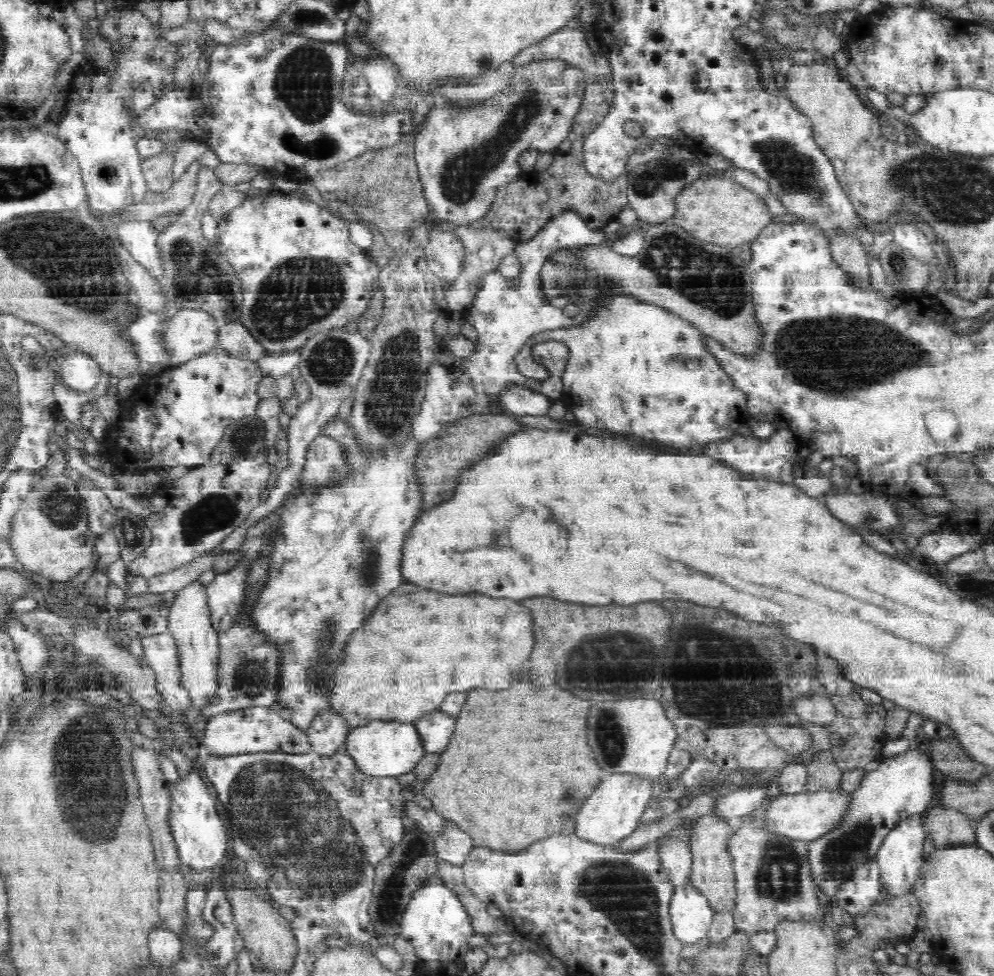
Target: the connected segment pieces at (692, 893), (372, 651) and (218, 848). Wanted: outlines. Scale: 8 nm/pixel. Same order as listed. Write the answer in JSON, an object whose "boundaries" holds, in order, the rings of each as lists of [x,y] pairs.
{"boundaries":[[[[692,883],[673,886],[669,913],[673,931],[683,944],[704,939],[713,923],[714,908]]],[[[405,582],[386,596],[374,616],[370,616],[366,624],[354,632],[354,636],[350,636],[342,656],[343,665],[335,672],[332,708],[344,715],[351,728],[375,719],[414,723],[436,712],[440,702],[451,693],[466,692],[466,688],[474,686],[504,690],[510,686],[514,676],[520,676],[520,666],[534,650],[535,631],[530,628],[532,624],[534,617],[530,609],[512,598],[490,598],[488,594],[478,592],[450,596]]],[[[191,765],[190,772],[186,776],[179,776],[177,782],[169,783],[168,816],[166,823],[170,829],[170,835],[177,846],[181,862],[192,870],[204,868],[220,869],[219,861],[226,852],[227,834],[225,826],[214,804],[214,791],[206,780],[200,765]]]]}

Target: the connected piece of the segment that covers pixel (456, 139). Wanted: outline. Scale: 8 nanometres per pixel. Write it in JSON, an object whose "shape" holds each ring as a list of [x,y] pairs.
{"shape":[[[536,58],[536,60],[530,60],[530,62],[514,68],[518,68],[518,70],[512,70],[510,78],[506,78],[506,88],[500,88],[498,94],[490,96],[490,98],[470,101],[470,104],[464,104],[463,101],[456,100],[438,100],[430,106],[422,124],[418,126],[414,144],[415,159],[418,164],[418,171],[420,171],[420,181],[422,181],[424,188],[424,195],[433,214],[437,215],[440,221],[450,222],[451,226],[455,227],[470,222],[477,223],[484,219],[494,205],[494,200],[498,196],[498,189],[506,187],[506,184],[516,181],[518,176],[523,174],[522,168],[518,164],[520,154],[524,150],[531,149],[537,149],[541,152],[553,151],[569,135],[574,119],[582,106],[587,85],[584,81],[584,70],[579,66],[574,66],[563,58]]]}

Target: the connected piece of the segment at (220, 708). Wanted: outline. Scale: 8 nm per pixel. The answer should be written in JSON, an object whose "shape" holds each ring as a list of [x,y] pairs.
{"shape":[[[240,623],[237,627],[219,634],[220,648],[220,688],[215,701],[204,712],[208,720],[219,713],[242,711],[253,707],[271,707],[279,690],[279,653],[271,648],[262,635],[254,631],[250,623]]]}

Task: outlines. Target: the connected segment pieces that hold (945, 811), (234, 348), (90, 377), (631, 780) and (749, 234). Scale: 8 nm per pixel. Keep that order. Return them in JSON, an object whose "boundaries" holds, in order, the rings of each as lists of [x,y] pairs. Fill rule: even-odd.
{"boundaries":[[[[934,806],[925,812],[923,824],[936,846],[975,843],[977,840],[970,817],[955,808]]],[[[228,321],[220,327],[216,327],[216,335],[219,340],[218,346],[238,360],[258,360],[265,354],[258,341],[239,321]]],[[[78,350],[65,355],[60,367],[64,384],[80,392],[92,390],[104,374],[91,354]]],[[[624,773],[610,774],[578,806],[574,816],[574,834],[594,844],[621,848],[621,842],[638,827],[638,818],[646,813],[646,802],[652,798],[653,782]]],[[[724,176],[694,180],[674,198],[674,205],[671,222],[699,240],[730,247],[749,244],[773,218],[760,196],[740,184],[729,182]]]]}

